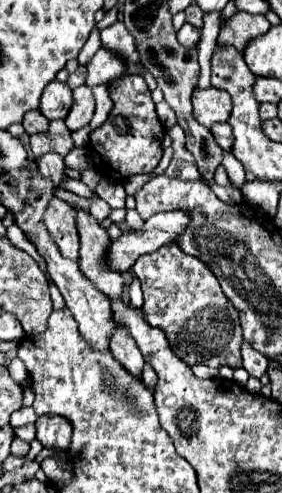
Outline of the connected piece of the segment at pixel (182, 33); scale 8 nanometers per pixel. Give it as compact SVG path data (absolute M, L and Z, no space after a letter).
M184 23L182 29L176 33L176 39L182 45L198 45L198 37L200 37L200 33L190 23Z

